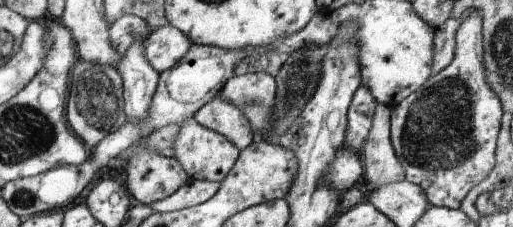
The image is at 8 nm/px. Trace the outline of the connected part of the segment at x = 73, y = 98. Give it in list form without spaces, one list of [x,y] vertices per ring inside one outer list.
[[[80,59],[71,71],[70,101],[67,108],[70,127],[91,148],[104,141],[110,133],[122,129],[127,122],[125,112],[125,85],[122,74],[114,67]]]

